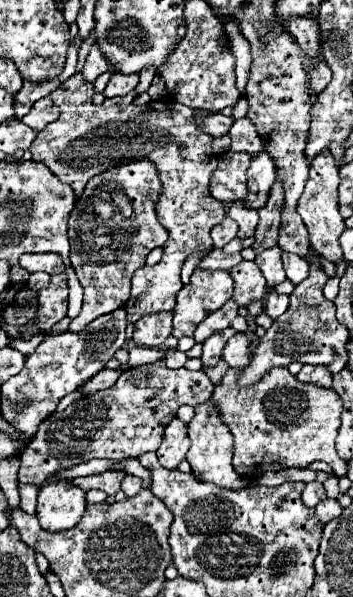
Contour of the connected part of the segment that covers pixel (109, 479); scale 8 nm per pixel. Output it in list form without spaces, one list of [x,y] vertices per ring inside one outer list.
[[[110,471],[110,473],[102,473],[102,475],[92,475],[92,477],[78,477],[78,479],[74,479],[74,485],[80,487],[82,491],[100,489],[108,495],[116,495],[120,491],[122,479],[124,479],[122,471]]]

